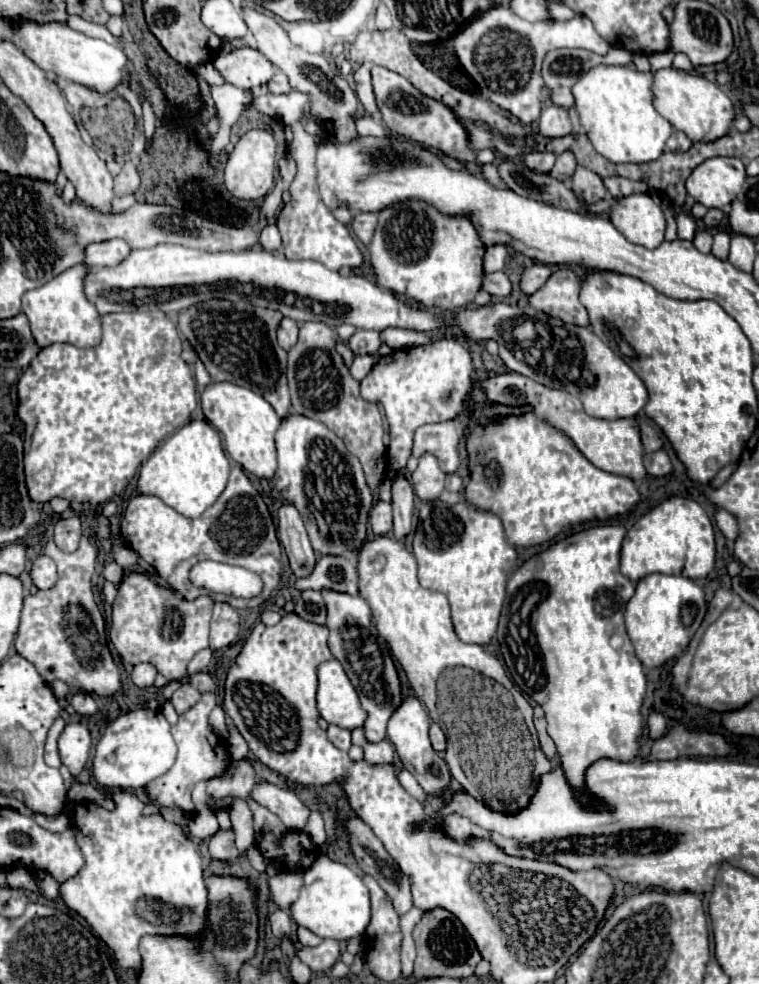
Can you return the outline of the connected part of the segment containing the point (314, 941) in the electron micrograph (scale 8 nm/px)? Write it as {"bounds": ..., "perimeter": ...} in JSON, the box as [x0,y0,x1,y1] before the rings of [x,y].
{"bounds":[298,927,322,945],"perimeter":[[[298,927],[298,941],[302,943],[302,945],[320,945],[322,943],[322,939],[318,937],[318,935],[314,935],[310,929],[306,929],[306,927]]]}

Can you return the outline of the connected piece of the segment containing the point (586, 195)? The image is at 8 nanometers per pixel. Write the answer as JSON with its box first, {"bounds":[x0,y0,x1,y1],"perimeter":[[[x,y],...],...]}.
{"bounds":[572,167,606,203],"perimeter":[[[576,167],[576,173],[572,175],[572,191],[578,199],[586,203],[598,203],[606,197],[606,187],[602,179],[586,167]]]}

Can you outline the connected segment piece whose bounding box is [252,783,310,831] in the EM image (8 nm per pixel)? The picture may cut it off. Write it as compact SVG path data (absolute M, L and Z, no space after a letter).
M262 783L262 785L254 787L252 797L260 805L264 805L272 813L276 813L288 829L300 831L306 827L308 817L310 817L310 809L292 791L288 791L280 785L274 785L274 783Z

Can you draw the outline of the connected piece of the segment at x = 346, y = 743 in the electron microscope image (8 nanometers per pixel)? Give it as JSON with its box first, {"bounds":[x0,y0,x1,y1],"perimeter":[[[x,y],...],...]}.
{"bounds":[328,725,352,751],"perimeter":[[[330,725],[328,727],[328,739],[342,751],[348,751],[350,745],[352,745],[352,739],[350,739],[350,731],[348,729],[342,729],[338,725]]]}

